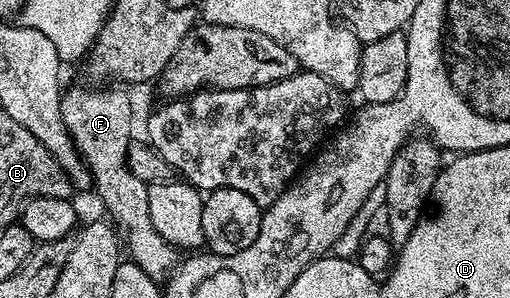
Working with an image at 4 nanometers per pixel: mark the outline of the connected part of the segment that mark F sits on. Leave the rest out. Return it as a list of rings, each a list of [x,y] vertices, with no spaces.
[[[72,87],[69,91],[67,88],[61,94],[62,121],[70,133],[73,145],[78,149],[80,156],[84,158],[84,164],[88,166],[88,171],[92,174],[94,192],[96,191],[97,197],[104,202],[105,209],[112,214],[110,216],[111,222],[122,240],[122,247],[127,258],[138,264],[142,269],[146,269],[146,273],[150,273],[152,279],[163,280],[171,275],[178,266],[178,258],[176,259],[178,248],[170,245],[170,241],[166,241],[162,237],[162,233],[158,233],[158,229],[154,229],[154,221],[150,221],[150,205],[148,202],[140,203],[140,215],[138,212],[132,211],[134,180],[128,173],[128,146],[134,141],[134,135],[132,135],[132,103],[128,100],[127,93],[124,92],[127,90],[112,89],[116,91],[104,91],[108,89],[92,87]]]

